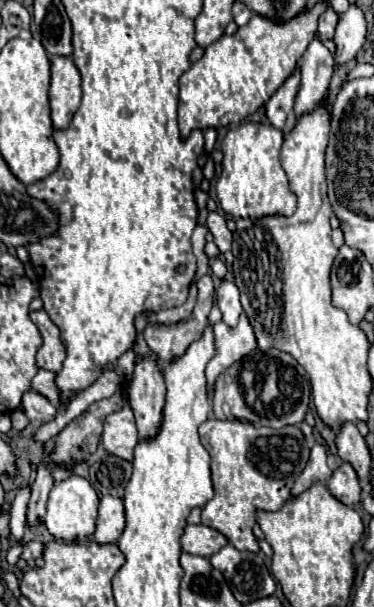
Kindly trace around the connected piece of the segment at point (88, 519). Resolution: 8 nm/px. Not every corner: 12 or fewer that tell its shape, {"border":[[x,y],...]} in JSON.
{"border":[[80,476],[56,482],[46,528],[56,540],[86,542],[100,498]]}

